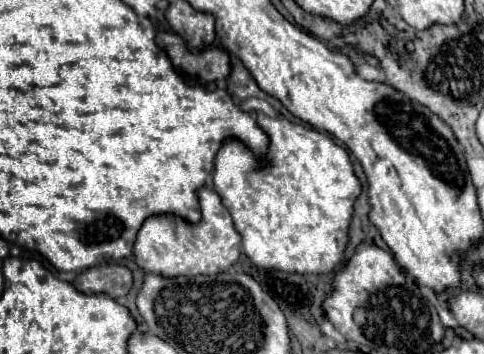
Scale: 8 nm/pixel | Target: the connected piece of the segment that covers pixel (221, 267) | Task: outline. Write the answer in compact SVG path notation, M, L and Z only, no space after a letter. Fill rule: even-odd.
M207 187L197 191L201 205L199 223L189 223L177 215L151 215L143 221L133 255L135 263L149 273L159 273L163 277L179 275L217 275L229 269L241 255L241 237L233 227L229 211L223 207L219 195Z

